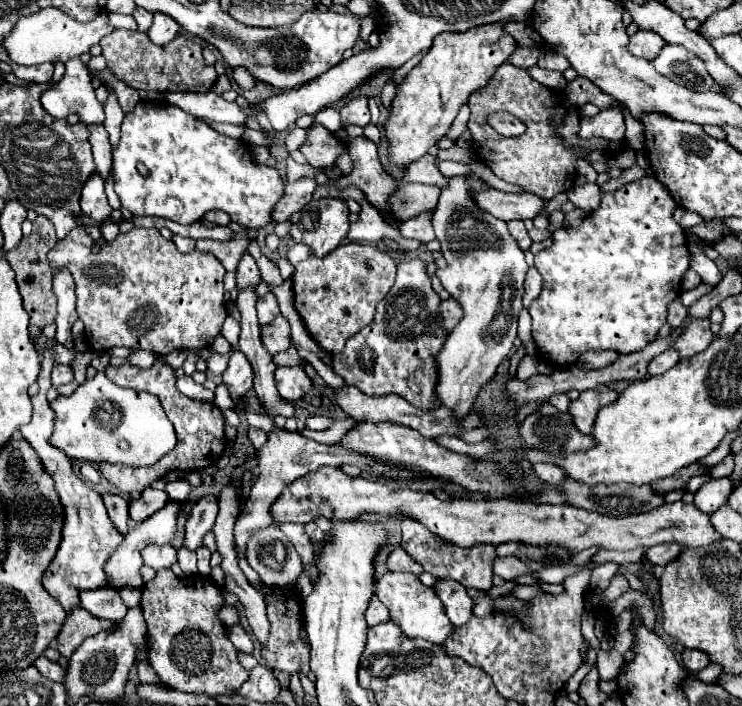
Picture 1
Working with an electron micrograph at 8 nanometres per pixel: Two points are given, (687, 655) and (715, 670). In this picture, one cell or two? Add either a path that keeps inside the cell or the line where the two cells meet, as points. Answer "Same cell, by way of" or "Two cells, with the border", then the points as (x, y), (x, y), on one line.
Two cells, with the border (692, 675), (696, 675), (711, 663)

